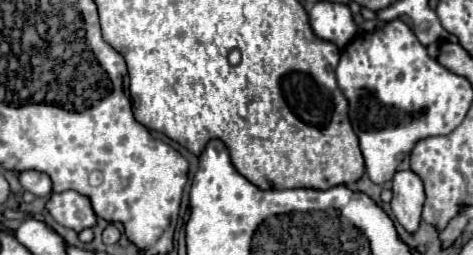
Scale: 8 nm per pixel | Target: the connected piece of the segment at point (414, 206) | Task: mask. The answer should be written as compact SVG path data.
M411 169L397 171L393 177L393 201L391 209L397 221L407 229L415 231L421 221L421 207L425 201L423 183Z

